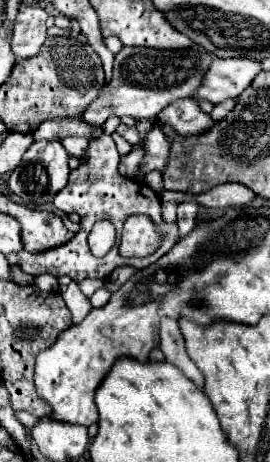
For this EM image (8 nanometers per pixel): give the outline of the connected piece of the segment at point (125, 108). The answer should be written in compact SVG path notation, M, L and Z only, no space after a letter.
M124 46L114 58L112 82L102 88L102 94L86 108L82 118L90 124L102 126L108 116L132 116L136 120L154 120L168 104L190 98L198 92L206 70L214 56L202 46L182 50L156 50L146 46Z

